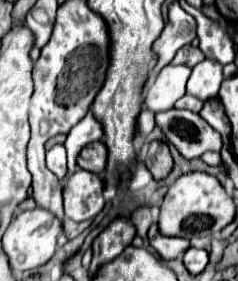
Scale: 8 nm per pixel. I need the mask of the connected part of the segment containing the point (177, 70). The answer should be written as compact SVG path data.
M169 64L167 68L163 68L145 96L145 108L155 114L173 108L173 104L181 96L185 96L189 74L191 74L191 68L187 66Z

